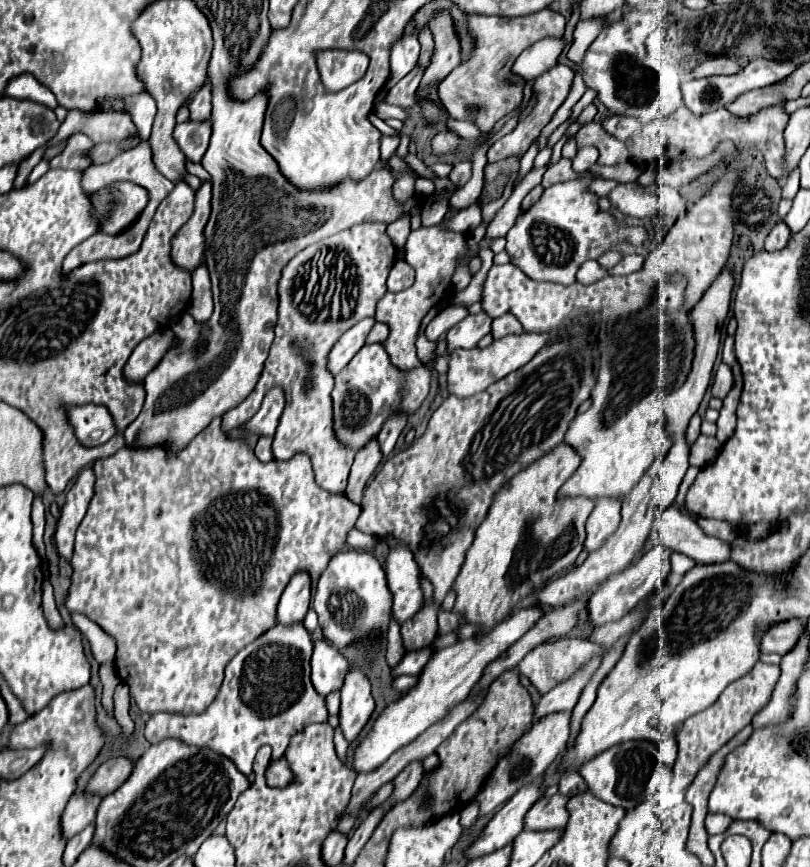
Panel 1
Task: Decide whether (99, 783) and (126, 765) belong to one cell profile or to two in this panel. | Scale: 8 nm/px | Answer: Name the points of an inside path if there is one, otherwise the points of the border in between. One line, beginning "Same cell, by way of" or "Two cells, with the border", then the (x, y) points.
Same cell, by way of (113, 775)

